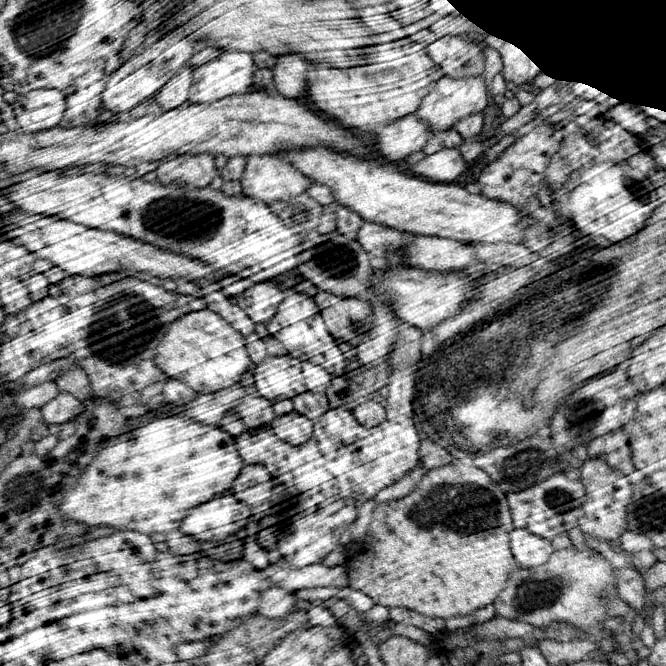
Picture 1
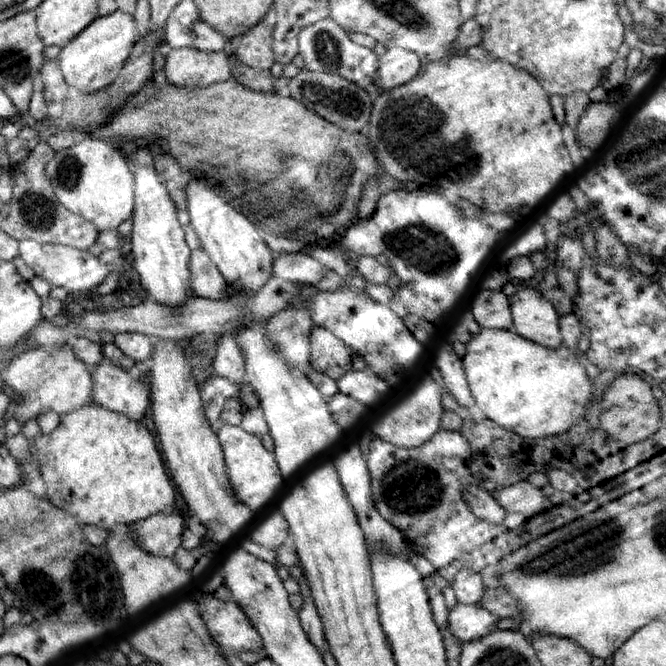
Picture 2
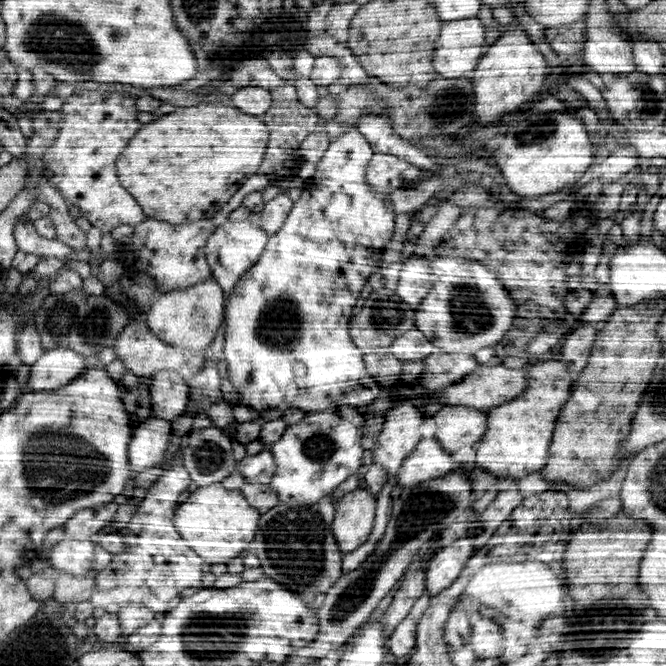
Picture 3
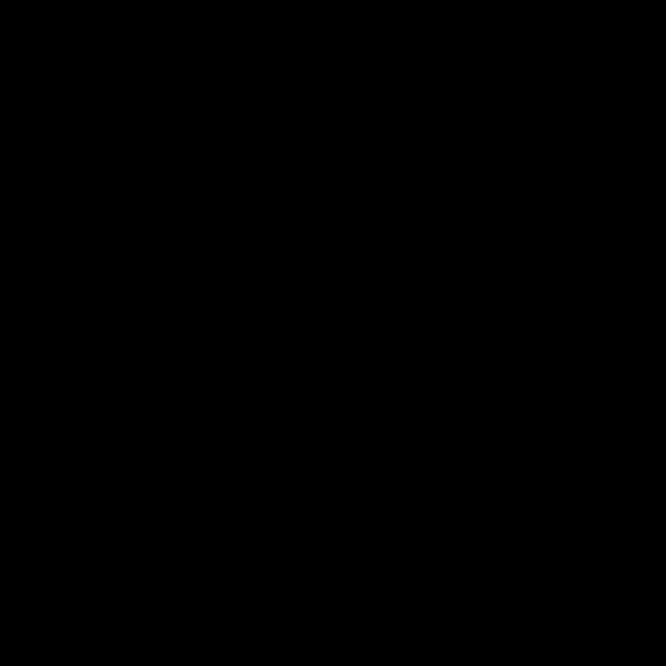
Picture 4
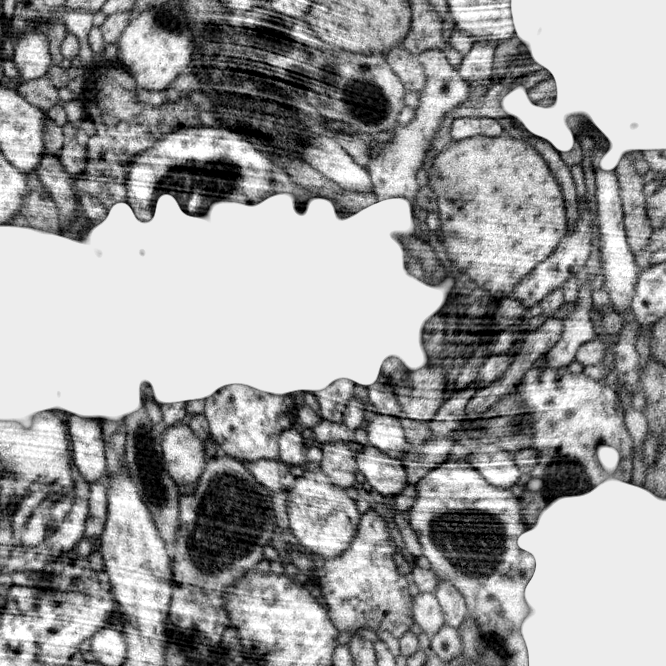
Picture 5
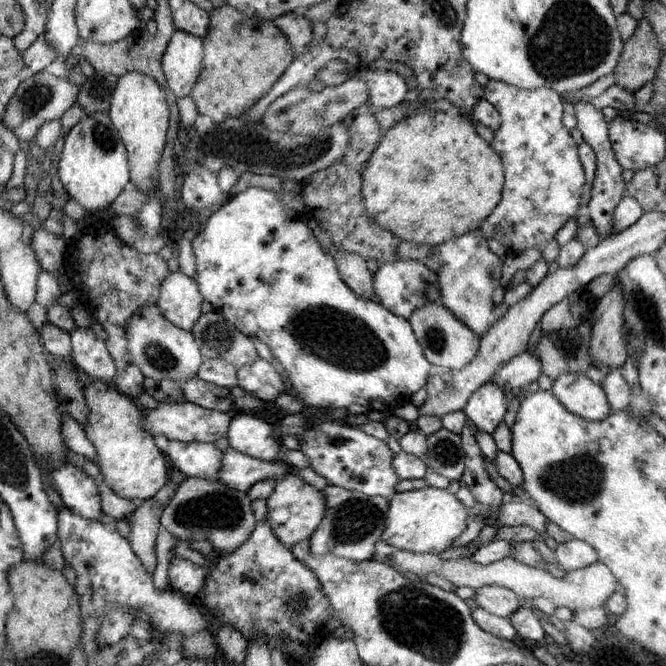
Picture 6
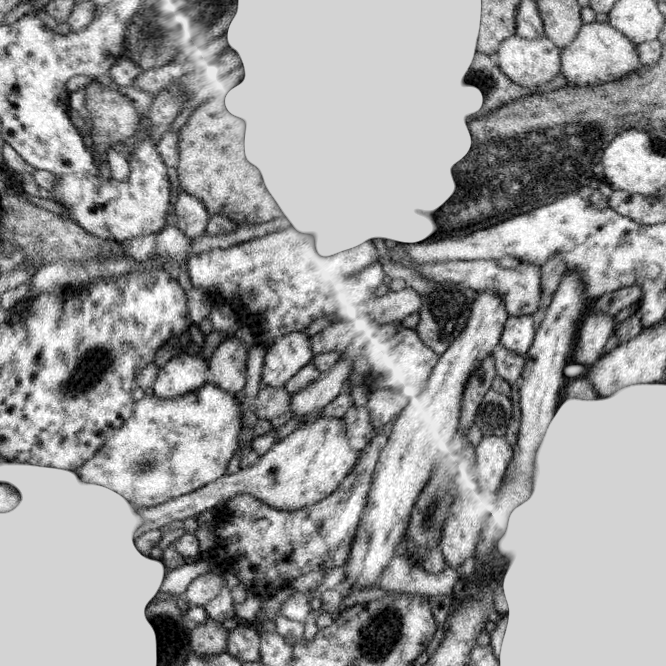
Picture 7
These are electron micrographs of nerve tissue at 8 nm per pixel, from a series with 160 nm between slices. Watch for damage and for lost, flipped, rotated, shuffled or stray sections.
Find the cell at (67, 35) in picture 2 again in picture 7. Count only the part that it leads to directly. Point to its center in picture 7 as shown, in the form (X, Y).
(635, 16)

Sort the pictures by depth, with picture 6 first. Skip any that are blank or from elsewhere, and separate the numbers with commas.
6, 3, 5, 7, 1, 2

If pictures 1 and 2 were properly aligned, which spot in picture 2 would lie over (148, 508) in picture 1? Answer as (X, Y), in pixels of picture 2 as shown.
(571, 372)

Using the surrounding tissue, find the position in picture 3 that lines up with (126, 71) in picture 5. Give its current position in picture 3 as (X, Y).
(575, 194)

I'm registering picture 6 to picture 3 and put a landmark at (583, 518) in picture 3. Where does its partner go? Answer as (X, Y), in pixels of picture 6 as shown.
(56, 552)

